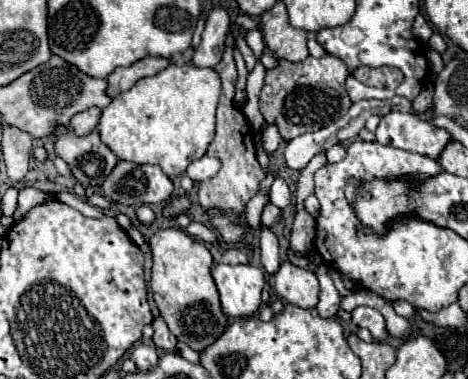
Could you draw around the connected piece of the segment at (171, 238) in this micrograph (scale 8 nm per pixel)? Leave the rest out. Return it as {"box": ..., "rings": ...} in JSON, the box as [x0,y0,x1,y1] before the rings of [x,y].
{"box":[150,229,228,351],"rings":[[[160,229],[150,239],[152,249],[152,279],[154,301],[168,329],[178,341],[188,343],[194,351],[202,351],[214,343],[226,329],[228,321],[220,309],[218,291],[210,275],[212,255],[204,243],[192,239],[182,229]]]}

